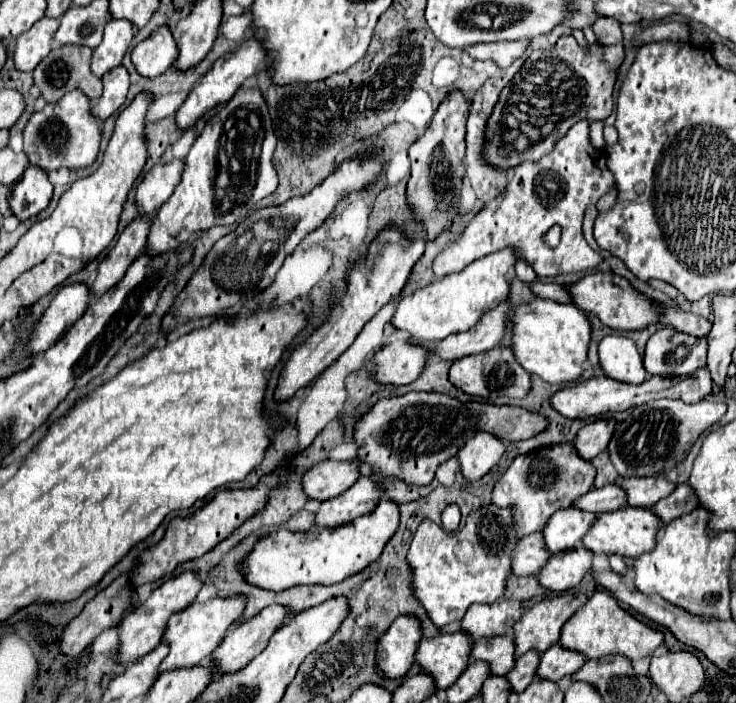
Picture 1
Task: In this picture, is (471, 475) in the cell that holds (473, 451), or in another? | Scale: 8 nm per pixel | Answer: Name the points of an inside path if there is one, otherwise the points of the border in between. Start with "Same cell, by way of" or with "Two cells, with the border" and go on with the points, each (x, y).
Same cell, by way of (469, 472)

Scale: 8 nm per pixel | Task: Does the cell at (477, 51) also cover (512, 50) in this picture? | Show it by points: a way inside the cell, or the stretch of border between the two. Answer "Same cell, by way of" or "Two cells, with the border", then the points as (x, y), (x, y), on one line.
Same cell, by way of (494, 48)

